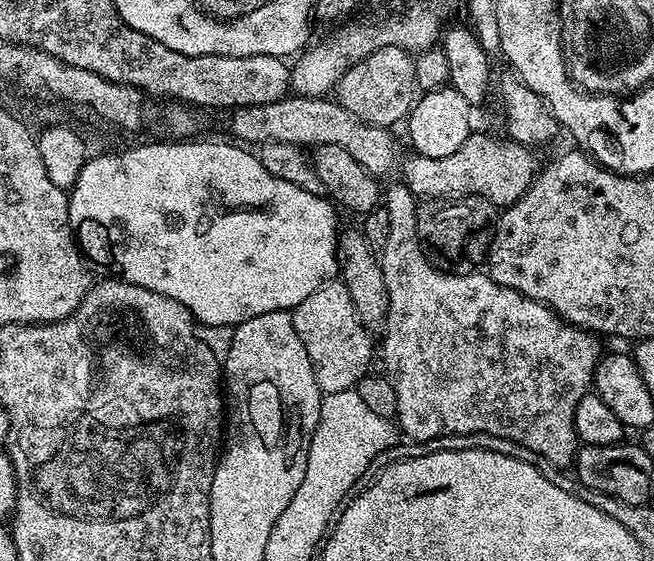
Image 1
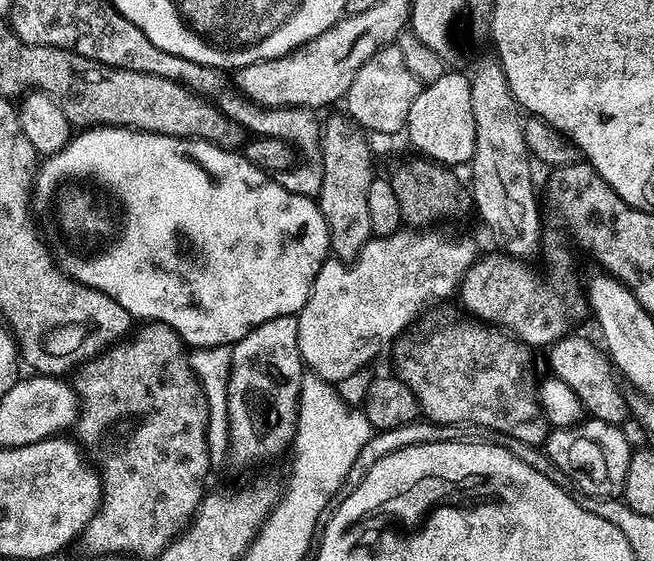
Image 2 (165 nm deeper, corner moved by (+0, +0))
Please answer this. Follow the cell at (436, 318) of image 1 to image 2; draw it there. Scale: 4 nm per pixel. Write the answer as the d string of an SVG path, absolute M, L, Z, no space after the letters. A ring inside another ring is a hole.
M476 318L467 319L448 320L421 336L401 335L391 349L396 359L395 375L410 386L421 413L431 423L477 424L498 430L498 434L518 438L518 442L543 445L548 438L550 425L544 417L544 409L540 407L536 364L532 361L533 349L503 327Z

